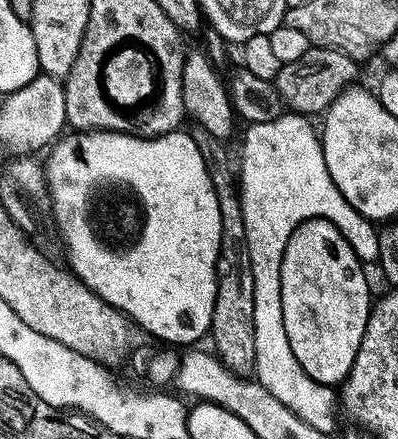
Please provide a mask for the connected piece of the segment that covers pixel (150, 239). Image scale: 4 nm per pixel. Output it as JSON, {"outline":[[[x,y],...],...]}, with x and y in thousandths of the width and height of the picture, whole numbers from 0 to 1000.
{"outline":[[[178,298],[158,308],[113,349],[111,428],[126,435],[126,465],[136,472],[136,501],[146,508],[146,528],[166,554],[166,592],[173,617],[206,649],[234,661],[264,692],[279,692],[296,708],[317,713],[359,756],[397,774],[420,774],[427,784],[457,788],[495,786],[497,772],[525,759],[533,733],[535,690],[545,665],[545,583],[555,556],[555,487],[545,467],[543,437],[525,412],[523,387],[492,328],[465,298],[415,301],[410,310],[324,310],[319,301],[201,301]]]}

